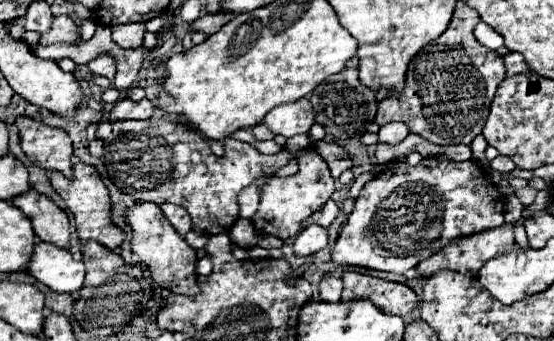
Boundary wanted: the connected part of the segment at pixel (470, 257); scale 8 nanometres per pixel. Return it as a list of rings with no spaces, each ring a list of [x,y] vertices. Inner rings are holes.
[[[501,225],[497,229],[457,239],[449,243],[449,247],[443,247],[443,251],[437,251],[437,255],[423,259],[415,269],[421,277],[429,277],[433,271],[439,269],[451,269],[475,277],[489,259],[515,245],[513,227],[515,225]]]

